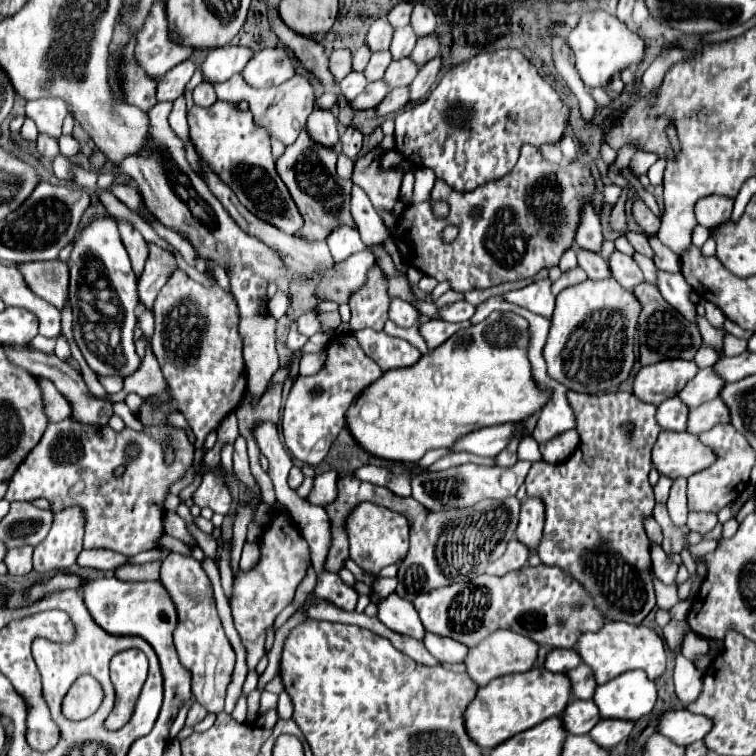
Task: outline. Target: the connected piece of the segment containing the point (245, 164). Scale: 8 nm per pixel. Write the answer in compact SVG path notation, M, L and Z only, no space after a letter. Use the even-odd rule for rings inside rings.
M213 103L209 109L191 107L187 113L191 141L209 167L233 189L241 205L245 205L253 215L271 223L287 235L299 235L303 229L303 217L291 199L285 183L275 171L275 161L271 155L271 143L267 131L259 127L251 111L237 111L233 103Z

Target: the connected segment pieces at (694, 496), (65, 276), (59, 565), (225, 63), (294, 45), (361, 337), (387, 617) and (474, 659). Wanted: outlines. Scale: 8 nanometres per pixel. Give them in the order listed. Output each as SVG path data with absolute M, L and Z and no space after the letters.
M729 423L715 425L711 431L701 433L699 439L717 453L717 461L711 467L689 477L689 489L687 489L689 511L717 513L719 509L723 509L725 505L735 501L743 493L743 489L747 487L751 467L755 465L755 451L747 443L747 439L739 431L735 431L735 427L731 427Z
M39 261L17 265L25 283L35 295L55 305L59 311L69 299L69 267L63 261Z
M77 507L55 513L53 527L45 541L35 547L33 569L39 573L65 571L77 561L83 541L83 515Z
M241 45L217 47L209 51L207 59L201 63L203 75L209 83L227 81L235 73L243 71L243 67L247 65L247 59L251 59L253 53L255 51L251 47L241 47Z
M267 5L267 17L269 17L269 23L271 23L271 31L279 37L279 41L283 45L287 45L289 49L295 51L301 65L307 71L315 73L323 81L323 85L333 85L333 75L327 67L327 53L325 53L323 45L319 45L311 37L289 31L289 27L279 19L279 13L277 13L275 7Z
M341 323L335 331L335 335L355 335L359 341L359 347L363 347L365 355L371 357L381 369L391 371L391 369L401 369L401 367L411 367L421 359L421 353L417 347L413 347L409 341L391 337L387 333L377 333L373 329L361 329L353 331L347 323Z
M391 593L387 599L379 603L377 619L399 635L409 635L419 641L425 635L425 627L423 623L419 623L419 615L413 603L407 599L401 599L397 593Z
M499 629L491 635L487 635L487 639L483 639L483 643L479 643L477 647L471 647L467 657L465 657L465 667L469 677L479 685L485 687L491 679L501 677L501 675L509 675L509 673L525 673L527 669L531 669L537 661L537 651L539 645L515 631L507 631L507 629Z

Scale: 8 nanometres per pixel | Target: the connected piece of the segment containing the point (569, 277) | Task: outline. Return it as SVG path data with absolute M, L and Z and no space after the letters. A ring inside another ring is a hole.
M573 267L573 269L569 269L569 271L561 273L561 277L559 277L557 281L553 281L551 293L553 293L553 295L559 295L559 293L561 293L565 287L577 285L577 283L581 283L581 281L585 281L585 279L587 279L585 271L583 271L581 267Z

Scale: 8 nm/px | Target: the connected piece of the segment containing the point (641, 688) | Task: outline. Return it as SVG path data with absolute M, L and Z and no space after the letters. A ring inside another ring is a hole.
M627 671L609 683L599 685L593 701L603 719L637 721L655 707L657 687L643 671Z

